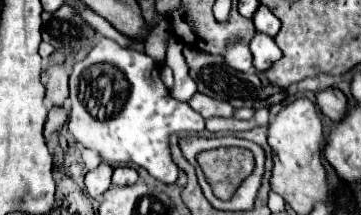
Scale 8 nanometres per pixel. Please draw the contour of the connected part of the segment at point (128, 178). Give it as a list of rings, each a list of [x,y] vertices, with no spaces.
[[[117,167],[113,171],[113,185],[125,187],[125,185],[133,185],[133,183],[137,183],[137,171],[135,169],[131,169],[131,167]]]

